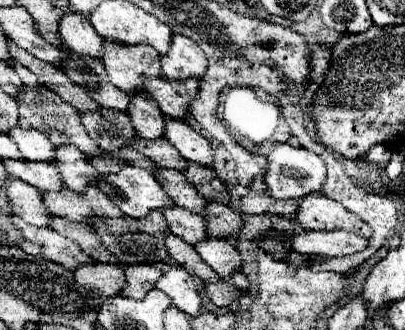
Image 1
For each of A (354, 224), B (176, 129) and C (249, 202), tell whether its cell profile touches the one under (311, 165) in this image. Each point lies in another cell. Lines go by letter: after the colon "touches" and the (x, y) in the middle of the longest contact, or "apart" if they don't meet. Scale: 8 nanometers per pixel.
A: touches (307, 194)
B: apart
C: touches (272, 195)

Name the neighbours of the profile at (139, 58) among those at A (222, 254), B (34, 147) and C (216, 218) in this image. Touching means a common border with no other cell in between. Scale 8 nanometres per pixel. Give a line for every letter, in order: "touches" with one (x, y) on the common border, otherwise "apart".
A: apart
B: apart
C: apart

